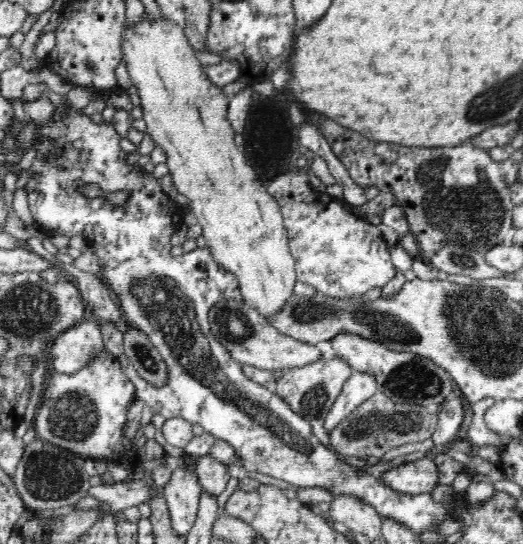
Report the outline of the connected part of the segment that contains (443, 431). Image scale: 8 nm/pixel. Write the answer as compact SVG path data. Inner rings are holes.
M451 396L446 399L437 416L438 421L431 438L434 446L444 447L445 444L453 443L456 440L455 435L463 421L464 412L460 398Z

